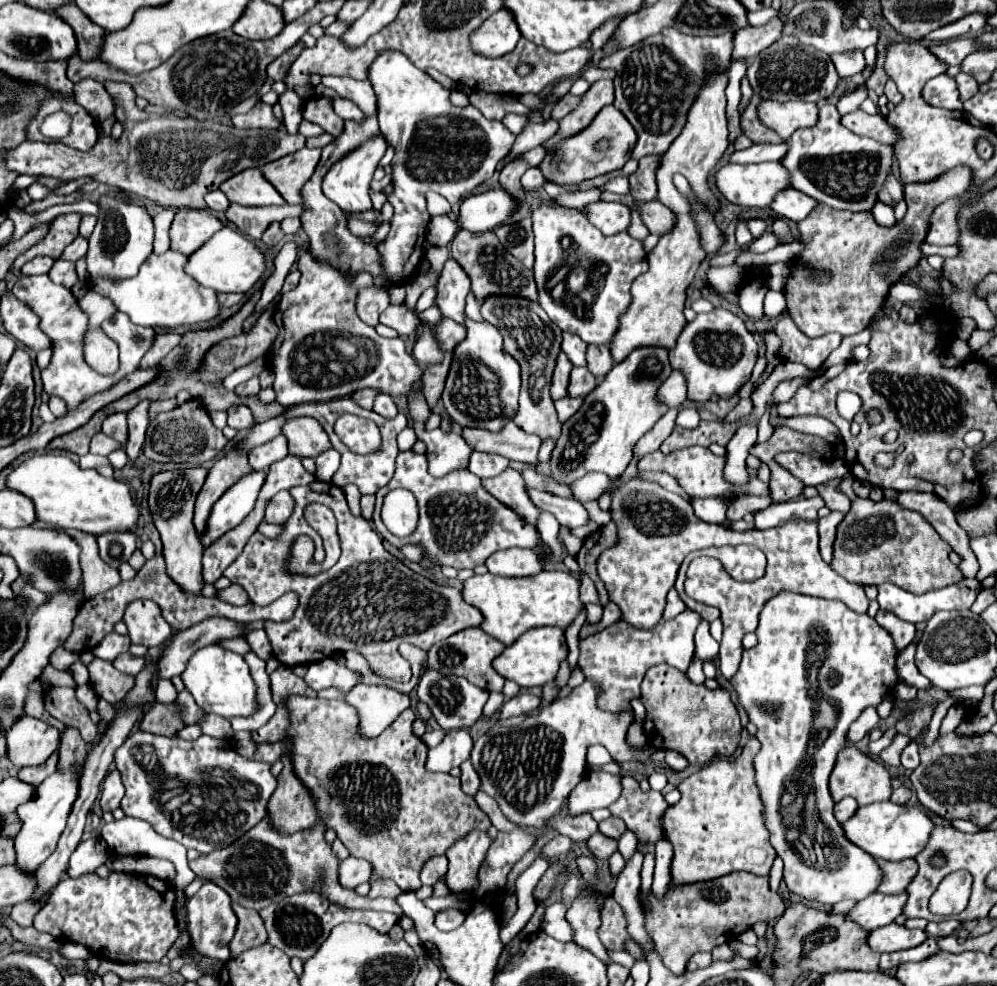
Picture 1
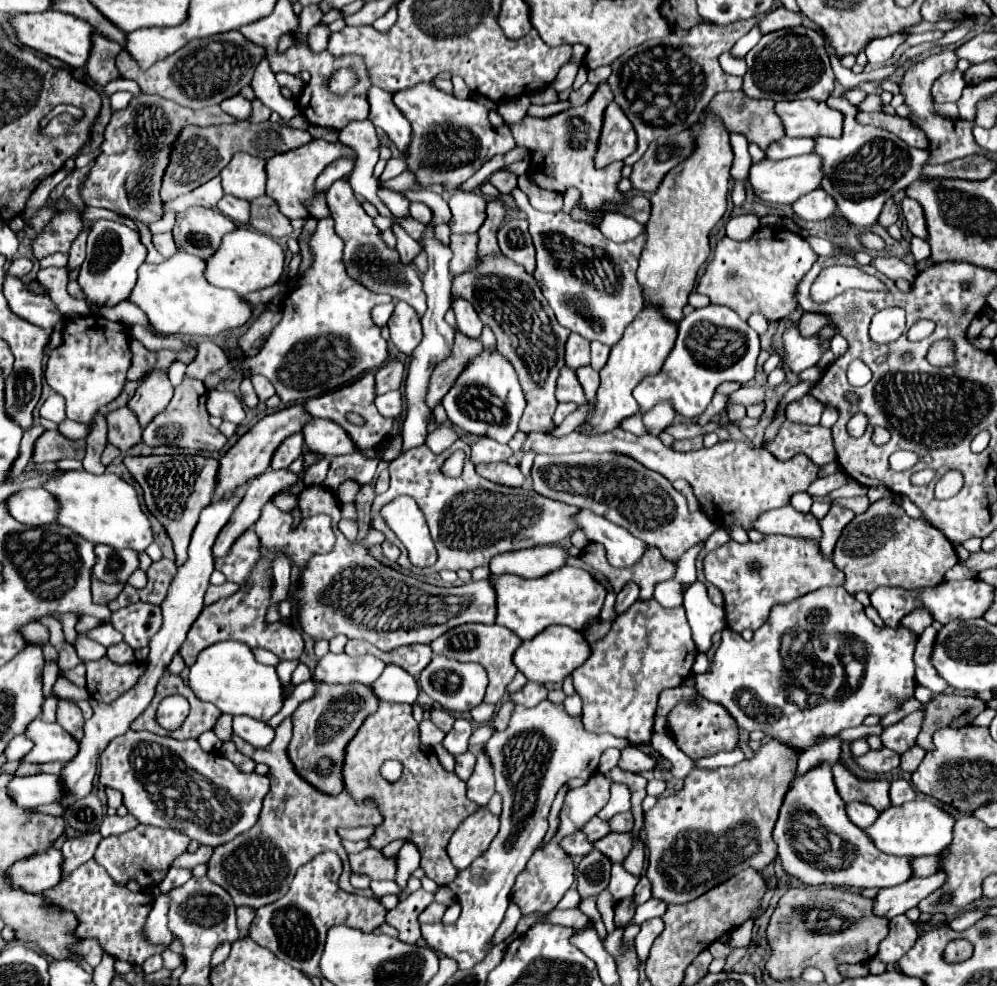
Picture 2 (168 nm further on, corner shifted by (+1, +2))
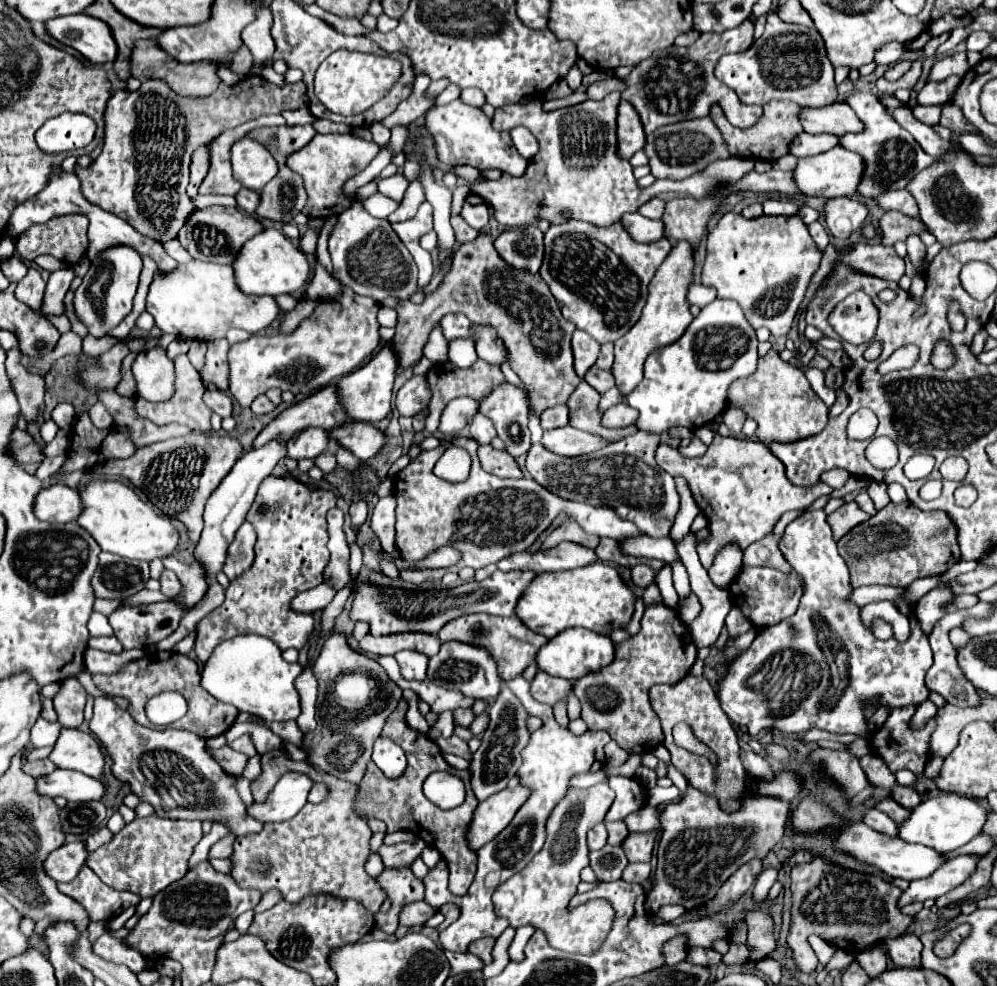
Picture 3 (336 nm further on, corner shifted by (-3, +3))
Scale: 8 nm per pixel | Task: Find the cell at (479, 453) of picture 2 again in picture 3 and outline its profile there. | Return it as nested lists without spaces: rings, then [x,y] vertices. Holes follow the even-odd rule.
[[[476,415],[472,425],[470,425],[470,437],[478,443],[478,445],[488,445],[494,437],[496,437],[496,431],[494,431],[494,425],[488,417],[484,415]]]

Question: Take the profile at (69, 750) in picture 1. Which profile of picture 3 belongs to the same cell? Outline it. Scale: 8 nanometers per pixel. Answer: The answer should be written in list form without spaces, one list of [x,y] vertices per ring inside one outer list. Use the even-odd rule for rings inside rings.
[[[68,679],[60,683],[60,691],[54,697],[54,709],[58,713],[58,721],[62,727],[80,727],[84,721],[84,705],[86,691],[76,679]]]

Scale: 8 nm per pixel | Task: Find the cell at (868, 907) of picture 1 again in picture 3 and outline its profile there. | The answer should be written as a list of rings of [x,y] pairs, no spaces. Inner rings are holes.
[[[960,855],[956,859],[950,859],[940,869],[936,869],[936,873],[932,873],[930,877],[912,881],[908,885],[908,889],[902,891],[902,895],[898,899],[898,907],[902,909],[904,905],[916,903],[916,901],[924,903],[926,899],[936,899],[936,897],[952,891],[954,887],[964,883],[974,873],[976,863],[978,863],[978,857],[974,857],[974,855]]]

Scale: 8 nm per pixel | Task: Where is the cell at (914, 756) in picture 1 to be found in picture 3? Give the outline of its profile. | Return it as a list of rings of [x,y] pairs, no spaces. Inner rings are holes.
[[[924,701],[924,705],[918,705],[916,707],[916,713],[912,715],[912,727],[922,727],[922,725],[926,725],[934,715],[936,715],[936,705],[932,703],[932,701]]]

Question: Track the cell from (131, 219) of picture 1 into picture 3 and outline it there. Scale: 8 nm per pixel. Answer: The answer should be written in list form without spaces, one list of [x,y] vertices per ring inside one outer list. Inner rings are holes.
[[[114,245],[112,249],[104,249],[92,259],[88,273],[82,279],[82,285],[76,289],[74,307],[76,315],[88,327],[88,333],[94,337],[104,337],[112,327],[116,327],[130,311],[132,299],[138,289],[138,279],[142,271],[142,257],[136,249],[128,245]]]

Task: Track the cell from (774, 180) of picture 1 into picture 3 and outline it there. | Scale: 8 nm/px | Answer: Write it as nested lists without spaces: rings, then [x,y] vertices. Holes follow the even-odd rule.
[[[832,147],[828,153],[798,159],[798,165],[796,165],[796,171],[792,171],[792,177],[802,195],[838,197],[838,195],[854,195],[856,193],[856,185],[862,177],[862,169],[864,169],[864,163],[856,153],[846,151],[842,147]]]

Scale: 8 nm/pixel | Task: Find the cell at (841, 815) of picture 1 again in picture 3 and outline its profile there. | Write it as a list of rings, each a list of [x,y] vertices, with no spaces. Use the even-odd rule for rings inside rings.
[[[868,809],[864,813],[864,823],[868,827],[872,827],[874,831],[884,833],[884,835],[892,835],[892,837],[896,835],[896,823],[888,815],[884,815],[882,811],[878,811],[878,809]]]

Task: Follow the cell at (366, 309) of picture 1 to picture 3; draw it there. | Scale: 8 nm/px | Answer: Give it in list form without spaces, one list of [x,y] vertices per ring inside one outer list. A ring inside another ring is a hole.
[[[382,305],[380,311],[378,311],[378,323],[382,327],[396,327],[396,311]]]

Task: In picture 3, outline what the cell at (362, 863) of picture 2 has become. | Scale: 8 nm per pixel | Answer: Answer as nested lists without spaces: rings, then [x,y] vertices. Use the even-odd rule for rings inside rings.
[[[422,839],[414,843],[396,843],[396,845],[382,845],[376,853],[382,857],[384,867],[388,869],[402,869],[402,867],[412,867],[420,851],[426,847]]]

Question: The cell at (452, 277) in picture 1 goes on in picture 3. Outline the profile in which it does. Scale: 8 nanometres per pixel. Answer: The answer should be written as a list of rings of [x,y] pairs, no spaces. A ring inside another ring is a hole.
[[[472,323],[472,329],[476,329],[476,353],[480,359],[494,365],[506,361],[506,349],[496,329],[492,329],[490,325],[476,325],[476,323]]]

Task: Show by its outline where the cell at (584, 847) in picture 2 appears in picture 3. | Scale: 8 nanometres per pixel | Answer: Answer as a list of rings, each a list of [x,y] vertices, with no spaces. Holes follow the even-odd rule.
[[[602,823],[596,825],[594,829],[588,831],[588,849],[590,849],[590,851],[602,849],[602,845],[606,843],[606,837],[608,837],[608,833],[606,833],[604,825],[602,825]]]

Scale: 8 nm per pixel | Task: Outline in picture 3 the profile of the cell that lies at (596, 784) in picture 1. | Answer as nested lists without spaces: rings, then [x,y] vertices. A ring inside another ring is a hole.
[[[606,781],[590,789],[568,789],[564,801],[554,807],[546,823],[548,837],[542,851],[536,853],[536,857],[520,873],[498,885],[494,891],[492,901],[496,915],[506,917],[514,929],[532,923],[536,929],[546,933],[554,949],[584,955],[594,953],[612,927],[612,906],[604,899],[595,899],[574,911],[568,911],[568,903],[580,883],[580,871],[588,865],[586,833],[604,821],[612,801],[614,793]]]

